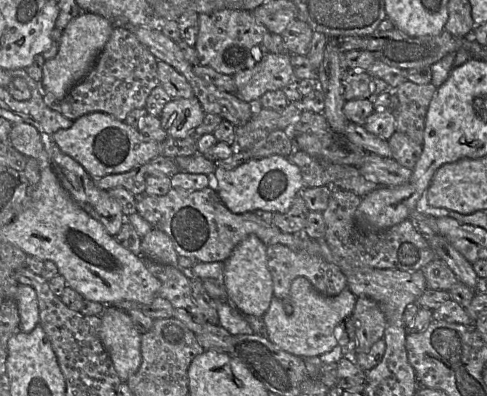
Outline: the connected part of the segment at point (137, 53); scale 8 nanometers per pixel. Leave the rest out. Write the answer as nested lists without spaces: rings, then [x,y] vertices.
[[[114,26],[112,34],[88,74],[61,100],[44,92],[43,100],[52,110],[68,119],[102,112],[125,121],[129,112],[145,108],[151,91],[159,86],[157,59],[127,28]]]

